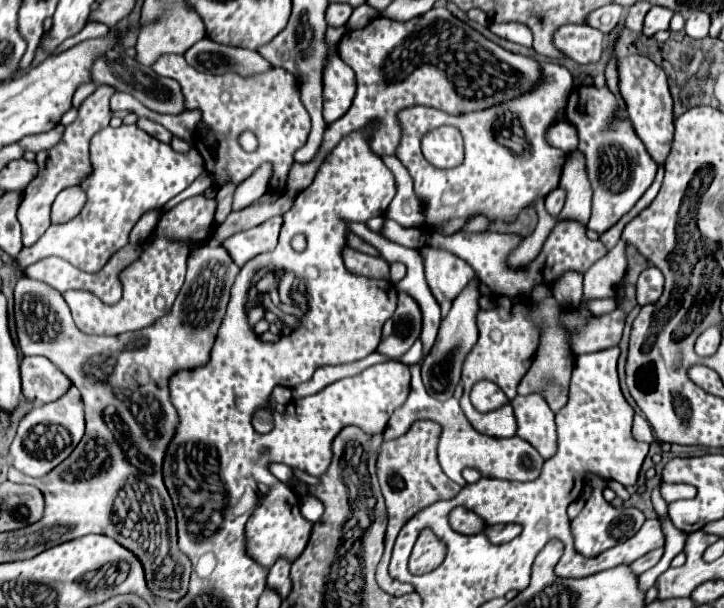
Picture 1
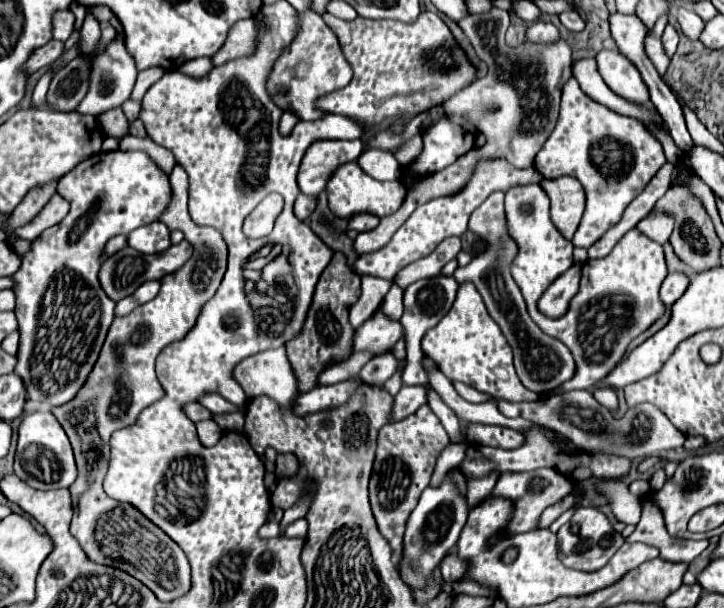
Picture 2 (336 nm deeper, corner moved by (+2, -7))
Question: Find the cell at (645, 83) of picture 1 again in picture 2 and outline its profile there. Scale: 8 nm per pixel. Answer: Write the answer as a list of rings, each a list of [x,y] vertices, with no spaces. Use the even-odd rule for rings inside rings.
[[[601,51],[597,55],[597,67],[603,81],[613,93],[635,105],[653,105],[649,99],[649,89],[641,79],[641,73],[625,55],[621,55],[619,51]]]

